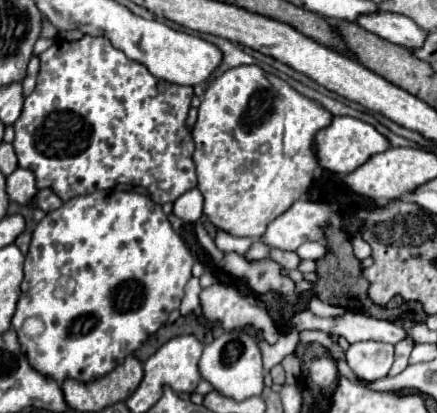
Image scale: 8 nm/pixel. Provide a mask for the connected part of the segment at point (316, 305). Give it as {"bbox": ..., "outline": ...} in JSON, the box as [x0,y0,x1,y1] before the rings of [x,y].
{"bbox":[308,296,347,317],"outline":[[[317,296],[311,297],[308,307],[315,315],[320,317],[338,317],[344,315],[347,311],[343,307],[325,304]]]}

